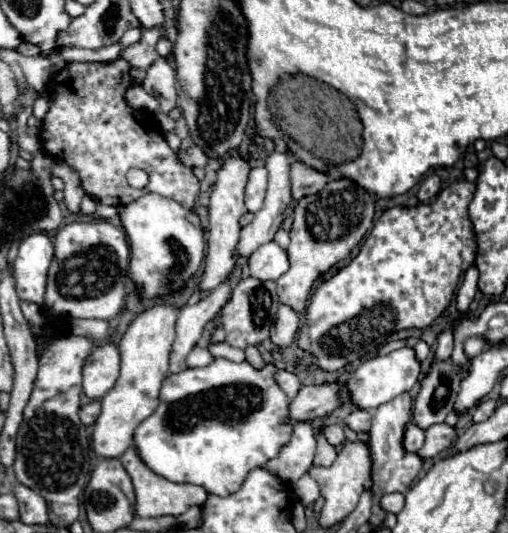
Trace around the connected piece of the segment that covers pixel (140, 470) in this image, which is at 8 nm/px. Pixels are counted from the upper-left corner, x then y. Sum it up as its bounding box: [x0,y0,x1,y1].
[120,447,206,517]

